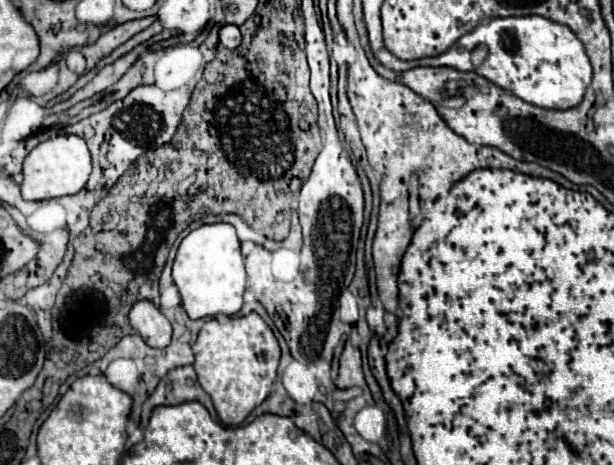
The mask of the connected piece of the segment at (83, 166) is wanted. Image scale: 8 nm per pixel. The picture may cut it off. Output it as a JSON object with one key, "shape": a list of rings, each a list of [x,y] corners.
{"shape":[[[58,134],[54,138],[48,138],[40,142],[24,160],[22,166],[22,198],[24,200],[46,200],[46,198],[58,198],[58,196],[68,196],[80,192],[90,176],[92,170],[92,160],[88,146],[84,140],[76,134]]]}

